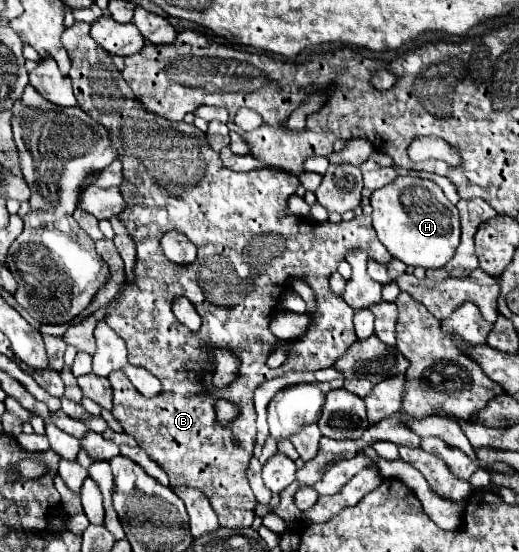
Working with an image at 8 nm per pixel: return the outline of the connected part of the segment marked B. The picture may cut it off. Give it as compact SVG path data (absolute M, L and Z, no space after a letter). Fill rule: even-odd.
M75 21L71 27L67 27L67 29L63 31L61 43L63 43L63 47L65 47L65 51L69 53L69 59L71 59L69 77L71 77L71 81L73 81L73 91L75 91L75 97L77 97L77 101L79 101L79 107L81 107L85 113L89 113L89 117L93 117L97 123L105 125L107 133L111 135L113 149L117 149L117 153L119 153L119 161L121 161L121 165L123 165L123 183L119 185L119 189L121 189L121 193L125 193L125 203L127 203L127 207L123 209L123 213L121 213L119 217L121 217L123 225L129 229L129 235L133 237L133 243L137 245L137 261L135 261L135 269L133 269L133 281L125 281L125 283L121 285L119 295L107 305L107 317L105 317L105 321L107 321L107 325L109 325L119 337L125 339L125 343L127 343L127 353L129 353L129 363L131 363L131 365L137 365L137 367L145 367L145 369L151 371L151 373L161 381L161 385L163 385L163 389L161 389L161 393L159 393L157 397L145 399L145 397L139 395L139 391L137 391L135 387L131 387L131 381L125 377L123 371L113 371L113 373L109 375L109 383L111 383L111 387L113 387L113 415L115 415L115 419L121 423L123 431L129 433L129 435L133 435L133 437L137 439L139 447L143 447L143 449L147 451L147 455L169 475L169 481L171 481L171 487L173 487L173 489L185 485L185 487L193 487L193 489L203 491L203 493L207 495L207 499L211 501L213 509L217 511L221 527L227 527L227 529L247 529L247 527L251 527L251 523L253 523L253 519L255 519L253 509L255 509L255 505L257 505L257 499L253 497L253 491L249 489L249 481L247 481L247 465L249 465L249 459L251 459L253 447L255 447L255 407L253 407L253 391L255 391L255 387L261 385L261 383L267 381L267 379L285 375L287 371L317 371L317 369L331 367L331 365L357 341L357 335L355 335L355 329L353 329L353 309L351 309L341 297L335 297L335 295L329 291L329 285L327 285L329 275L331 275L333 271L337 271L337 265L345 259L345 255L347 255L349 251L355 251L355 249L363 249L363 251L369 255L369 259L373 259L373 261L377 261L377 263L381 263L381 265L387 265L393 257L391 257L391 253L381 245L381 241L377 241L377 235L375 235L375 229L373 229L373 225L371 225L371 217L369 217L369 215L361 215L361 217L355 217L355 219L351 219L351 221L341 221L341 223L327 223L327 225L317 225L316 222L311 222L307 225L307 223L301 221L299 217L287 215L287 213L285 213L287 199L289 199L289 195L295 193L295 189L299 187L299 179L297 179L295 175L291 175L291 173L287 173L287 171L265 169L265 167L263 167L263 169L255 169L255 171L247 171L247 173L229 171L229 169L221 163L219 153L215 153L215 151L209 147L205 133L203 133L203 131L197 131L195 125L189 125L189 123L185 123L185 121L181 121L181 123L167 121L167 119L163 119L163 117L159 117L159 115L153 115L153 113L149 113L149 117L143 119L143 107L141 107L141 105L137 105L137 109L133 109L133 117L125 117L125 113L123 113L123 117L117 119L117 105L111 105L111 109L101 109L101 113L97 113L97 101L93 101L93 93L97 93L97 89L101 89L101 57L111 57L111 55L91 39L89 27L91 27L89 23ZM177 145L193 145L193 149L197 149L197 153L201 153L201 161L205 161L205 173L201 173L201 177L197 177L197 181L193 181L193 185L169 185L169 181L161 181L161 177L157 177L157 173L169 173L169 169L173 169L173 165L177 165ZM169 229L181 231L183 235L187 235L187 237L199 247L199 257L191 263L191 267L187 267L187 265L181 265L181 267L179 267L179 265L171 263L171 261L165 257L159 239L161 239L163 233L169 231ZM291 279L301 279L301 281L307 281L307 283L309 283L309 287L315 291L317 311L309 315L309 317L311 317L311 325L309 325L309 329L305 331L305 335L301 335L301 337L297 337L297 339L293 339L293 341L277 341L277 337L273 337L273 333L271 333L271 329L269 329L269 315L271 315L273 309L279 305L283 293L287 291L287 289L285 289L285 283L289 283ZM177 297L187 297L187 299L195 305L197 313L201 315L203 325L201 325L201 329L199 329L197 333L191 333L187 327L183 327L183 325L173 317L173 313L171 313L171 303L173 303L173 299L177 299ZM281 345L287 345L287 349L289 349L287 361L283 363L283 367L279 367L279 369L269 369L269 367L265 367L267 355L269 355L271 351L275 351L277 347L281 347ZM213 349L231 351L231 353L239 359L239 375L237 375L237 379L235 379L233 383L229 383L227 387L215 387L215 385L211 385L211 381L209 381L209 379L213 377L213 367L211 367L211 351L213 351ZM217 399L235 401L235 403L241 407L241 415L239 415L233 423L221 425L221 423L215 419L215 409L213 409L213 405L215 405Z

